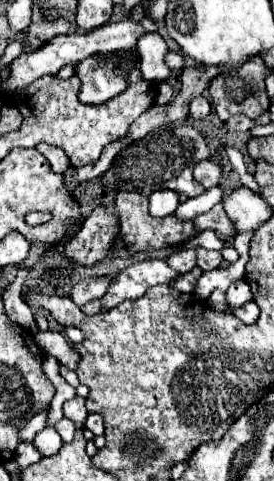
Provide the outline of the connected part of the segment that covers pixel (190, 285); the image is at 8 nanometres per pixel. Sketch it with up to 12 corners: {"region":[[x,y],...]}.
{"region":[[194,267],[174,279],[176,291],[192,293],[202,269]]}

